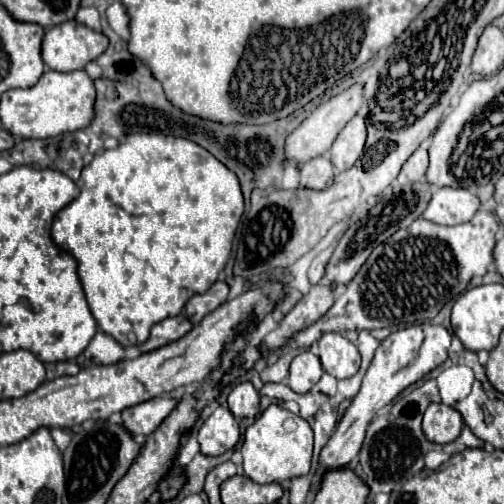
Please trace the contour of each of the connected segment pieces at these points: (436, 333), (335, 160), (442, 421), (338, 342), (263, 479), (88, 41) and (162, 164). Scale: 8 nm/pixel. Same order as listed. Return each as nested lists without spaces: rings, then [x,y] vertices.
[[[422,323],[422,325],[412,325],[412,327],[390,333],[376,349],[376,355],[364,375],[362,389],[352,399],[352,403],[346,409],[336,431],[332,433],[326,447],[322,449],[322,453],[320,453],[322,471],[320,473],[324,473],[326,469],[338,469],[338,467],[348,465],[358,455],[366,429],[368,429],[372,417],[376,415],[376,411],[380,411],[384,405],[388,405],[402,389],[406,389],[408,385],[416,383],[418,379],[428,375],[432,369],[442,365],[448,357],[448,349],[450,349],[450,333],[442,325]]]
[[[356,115],[346,123],[346,127],[336,137],[332,149],[330,149],[330,161],[338,171],[350,169],[364,151],[366,143],[366,123],[364,117]]]
[[[432,403],[426,413],[424,413],[424,421],[422,421],[422,429],[428,441],[432,443],[450,443],[454,441],[460,431],[462,431],[462,415],[444,403]]]
[[[324,333],[320,337],[320,361],[324,371],[336,379],[352,377],[360,367],[360,353],[340,333]]]
[[[270,405],[244,433],[240,447],[244,455],[244,471],[256,483],[282,483],[300,475],[308,475],[312,461],[312,429],[310,425],[280,405]]]
[[[64,21],[56,27],[50,27],[42,39],[42,61],[54,69],[54,71],[76,71],[76,69],[84,69],[84,65],[88,61],[94,61],[100,53],[104,53],[104,49],[108,47],[108,39],[106,35],[92,31],[76,21]]]
[[[128,133],[116,149],[106,149],[106,151],[94,155],[92,163],[82,169],[82,177],[80,177],[78,185],[80,185],[80,195],[74,201],[70,201],[64,209],[60,209],[54,217],[52,239],[56,241],[58,247],[62,247],[64,251],[68,251],[76,257],[78,275],[80,275],[90,311],[92,311],[96,323],[102,327],[102,331],[106,331],[108,335],[118,339],[118,343],[124,347],[142,345],[148,339],[150,327],[154,323],[158,323],[166,317],[176,317],[182,311],[182,307],[186,305],[186,301],[192,297],[192,293],[208,291],[210,285],[218,279],[218,273],[226,267],[226,263],[230,259],[232,239],[234,239],[238,221],[244,213],[244,197],[240,191],[240,181],[234,171],[230,171],[224,163],[220,163],[212,153],[208,153],[204,147],[200,147],[194,141],[188,141],[188,139],[184,141],[182,137],[160,135],[160,133]]]

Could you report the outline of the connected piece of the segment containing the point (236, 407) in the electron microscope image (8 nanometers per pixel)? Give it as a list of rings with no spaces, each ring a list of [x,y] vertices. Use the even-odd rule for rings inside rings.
[[[250,381],[238,383],[228,395],[228,407],[234,417],[254,417],[260,411],[260,395]]]

